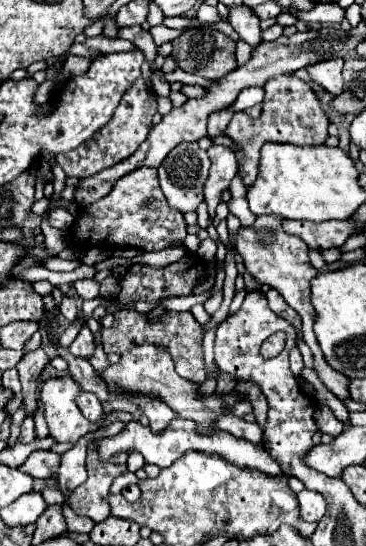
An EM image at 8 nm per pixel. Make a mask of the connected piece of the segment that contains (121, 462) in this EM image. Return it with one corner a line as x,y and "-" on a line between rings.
94,443
88,445
88,479
70,495
70,507
76,515
86,515
92,521
104,521
110,515
106,501
114,475
126,471
126,455
116,455
108,463
102,463
94,451

